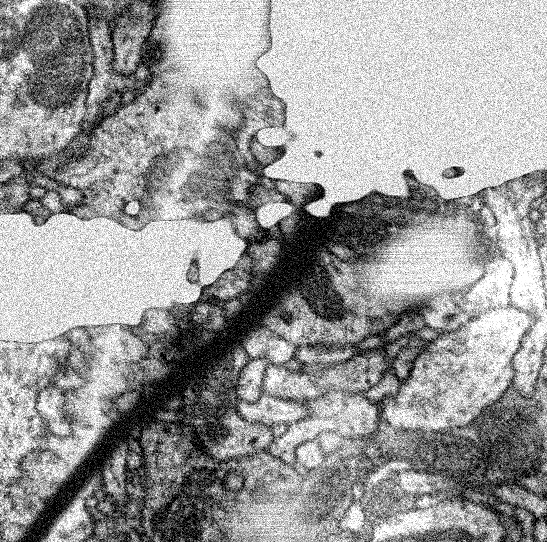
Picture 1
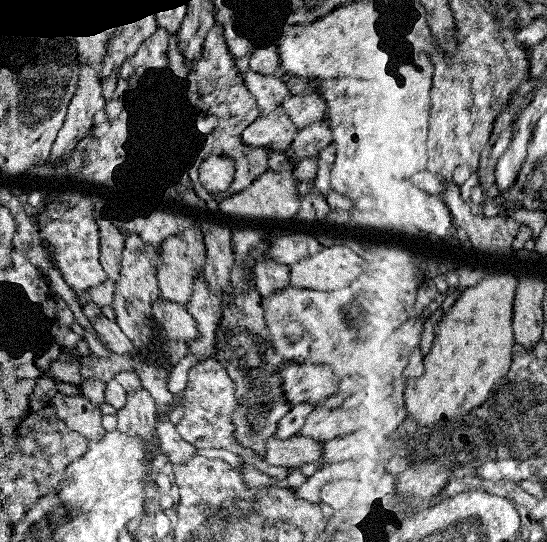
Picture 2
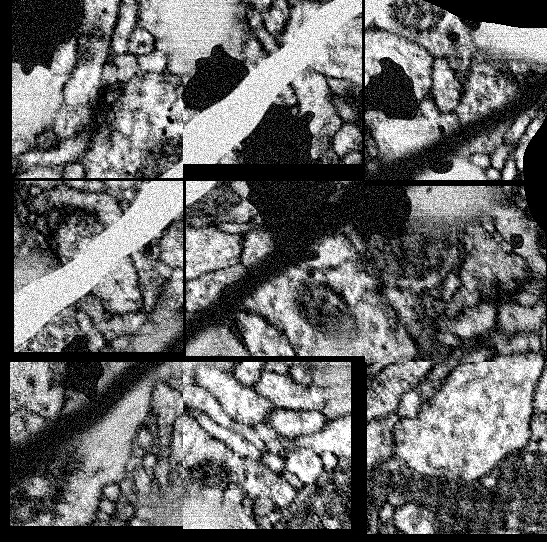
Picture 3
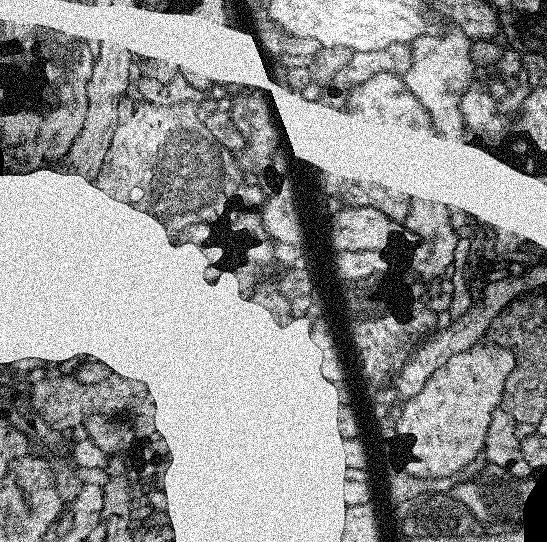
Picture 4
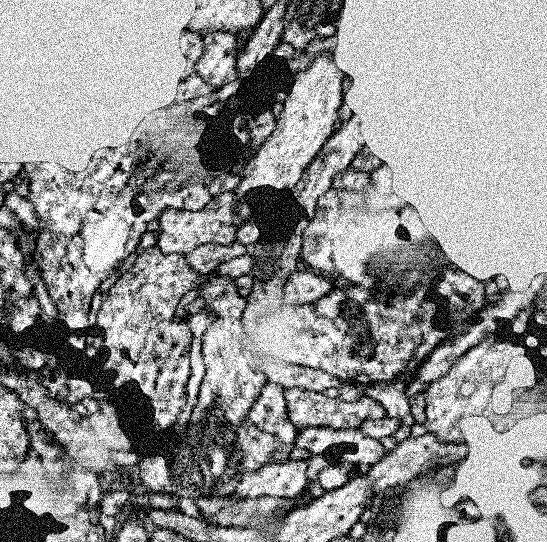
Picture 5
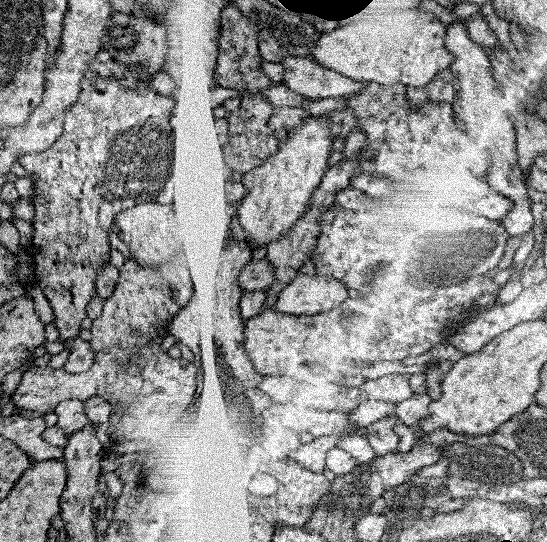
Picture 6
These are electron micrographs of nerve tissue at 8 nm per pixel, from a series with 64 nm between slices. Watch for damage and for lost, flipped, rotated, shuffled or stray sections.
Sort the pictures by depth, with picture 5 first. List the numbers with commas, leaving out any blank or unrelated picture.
5, 4, 6, 1, 2, 3

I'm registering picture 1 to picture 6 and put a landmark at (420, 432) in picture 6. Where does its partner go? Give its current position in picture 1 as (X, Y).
(390, 424)

